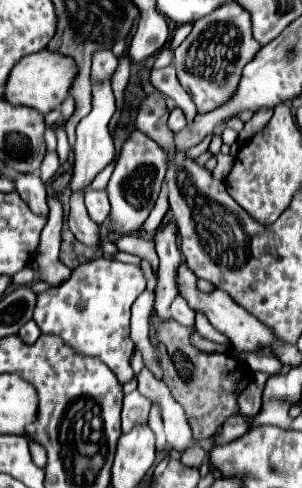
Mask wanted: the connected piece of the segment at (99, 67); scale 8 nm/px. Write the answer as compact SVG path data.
M102 49L96 51L92 57L92 73L90 73L90 81L92 83L102 83L102 81L112 81L112 75L118 67L118 59L114 57L114 53L110 49Z

